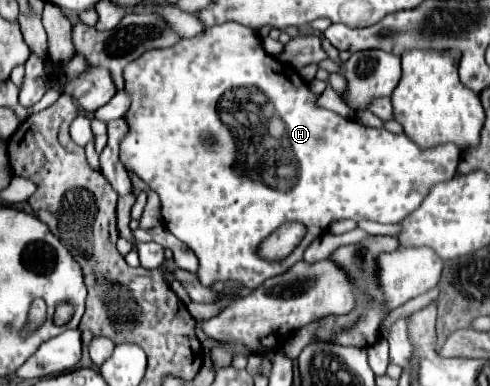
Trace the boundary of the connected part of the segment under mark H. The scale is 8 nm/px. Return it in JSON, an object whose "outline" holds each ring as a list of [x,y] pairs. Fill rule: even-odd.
{"outline":[[[233,21],[209,27],[209,29],[205,29],[203,35],[199,35],[195,39],[179,41],[177,45],[173,45],[169,49],[145,51],[145,55],[141,55],[139,59],[135,59],[133,63],[129,63],[125,67],[125,89],[131,93],[131,107],[125,115],[129,133],[121,141],[121,161],[125,167],[133,169],[161,197],[163,223],[179,241],[183,241],[197,255],[197,259],[199,259],[197,277],[205,287],[211,287],[213,283],[219,283],[219,281],[237,281],[247,289],[259,287],[259,283],[263,283],[265,279],[279,275],[281,271],[287,271],[293,263],[303,259],[305,247],[313,239],[317,239],[321,233],[325,233],[327,227],[337,219],[353,219],[353,221],[371,219],[371,221],[379,221],[379,223],[399,223],[405,215],[409,215],[411,211],[415,211],[421,205],[421,201],[429,193],[431,185],[435,185],[439,181],[447,181],[455,175],[459,155],[461,155],[459,147],[453,143],[421,149],[421,147],[417,147],[417,143],[411,143],[411,139],[407,135],[395,135],[387,129],[371,129],[371,127],[361,125],[359,121],[349,121],[333,111],[319,109],[315,105],[317,95],[307,87],[307,83],[299,77],[299,73],[295,69],[285,67],[275,57],[269,57],[263,49],[261,39],[255,35],[253,29],[233,23]],[[221,97],[227,99],[227,105],[223,105],[223,117],[219,113]],[[287,221],[297,221],[297,223],[305,225],[307,233],[305,233],[303,241],[295,247],[295,251],[291,255],[287,255],[281,261],[269,261],[269,259],[261,257],[259,245],[265,241],[265,237],[269,237],[273,231],[277,231]]]}

